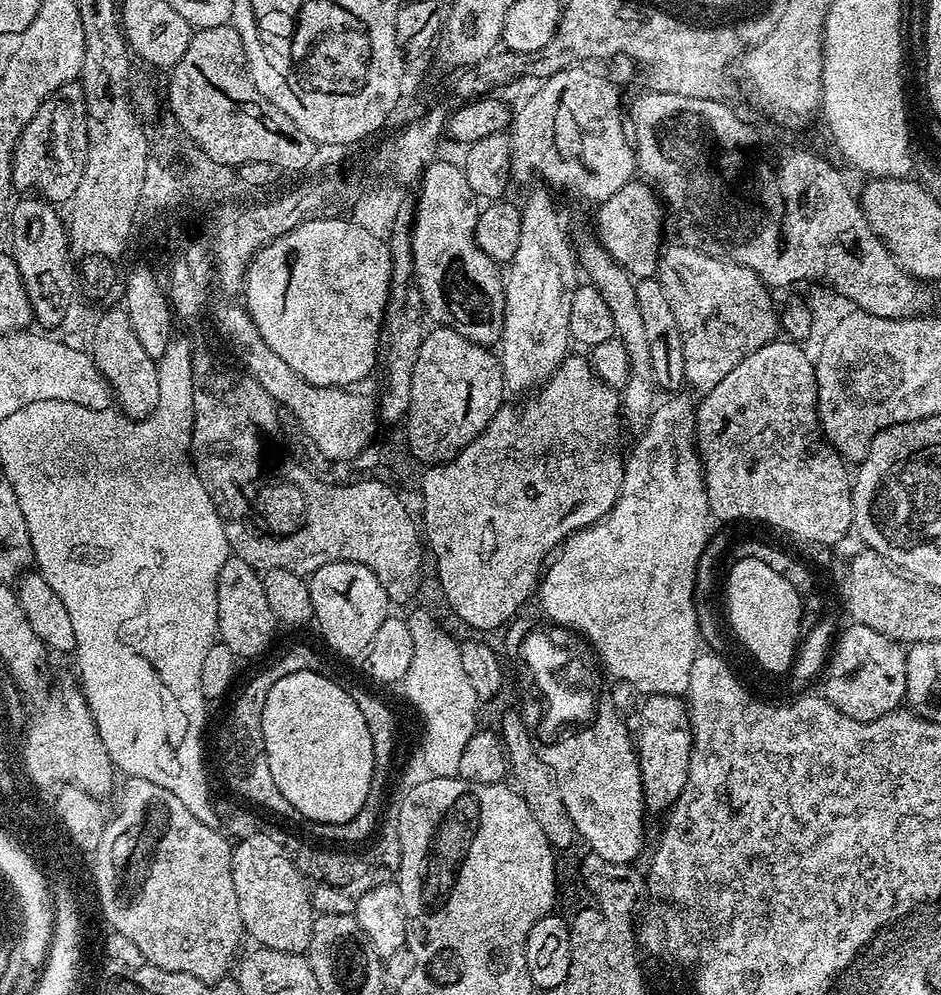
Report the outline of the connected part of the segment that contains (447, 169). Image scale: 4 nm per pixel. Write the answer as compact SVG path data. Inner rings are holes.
M437 159L423 170L419 181L420 197L414 200L414 219L412 221L412 261L416 267L414 283L420 287L422 302L427 319L433 325L449 328L475 344L485 346L499 345L503 334L505 277L501 265L491 260L476 244L477 205L470 186L464 177L461 165L447 159Z

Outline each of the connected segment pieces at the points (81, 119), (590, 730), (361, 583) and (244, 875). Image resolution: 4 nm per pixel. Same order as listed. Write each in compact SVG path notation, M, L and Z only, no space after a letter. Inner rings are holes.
M59 98L45 99L26 125L12 152L12 186L20 194L35 194L53 206L67 205L82 182L88 157L88 117Z
M599 701L590 722L559 735L550 743L545 743L539 753L543 761L550 766L555 781L558 782L573 829L586 840L586 846L591 851L598 853L604 860L624 866L627 865L626 862L634 859L642 848L646 809L636 746L621 718L621 713L613 708L609 701Z
M327 564L312 573L308 580L308 589L312 599L314 624L315 627L320 627L325 642L344 656L359 657L366 653L384 618L390 612L390 601L386 590L382 590L382 582L378 582L378 578L374 578L374 574L370 574L370 570L366 570L366 566L361 564Z
M237 843L232 850L234 894L238 898L245 933L249 937L252 935L255 943L262 948L307 953L314 913L305 877L300 875L287 856L267 856L264 852L255 852L248 844L251 843Z

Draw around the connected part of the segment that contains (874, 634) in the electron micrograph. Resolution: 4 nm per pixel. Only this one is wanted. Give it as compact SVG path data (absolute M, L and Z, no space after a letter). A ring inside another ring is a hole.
M855 622L849 625L835 637L830 659L822 672L822 695L850 718L877 720L887 712L897 711L904 700L906 652L897 641L878 634L878 630L870 630L870 626Z

